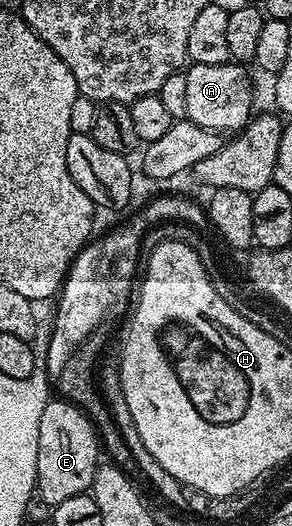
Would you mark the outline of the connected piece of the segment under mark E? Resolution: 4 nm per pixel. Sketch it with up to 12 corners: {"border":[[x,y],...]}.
{"border":[[68,400],[39,420],[35,494],[49,508],[93,485],[103,447]]}

